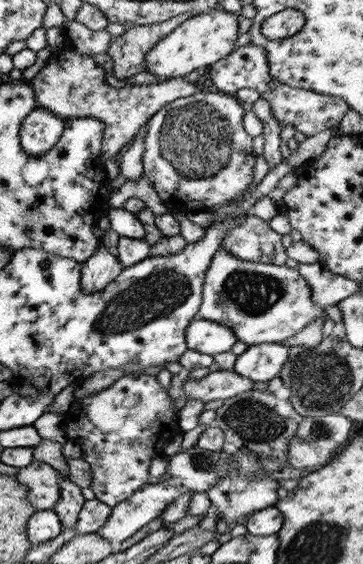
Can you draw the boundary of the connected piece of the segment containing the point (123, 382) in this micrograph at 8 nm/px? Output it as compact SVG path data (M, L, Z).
M144 371L128 373L120 377L110 387L84 399L74 399L68 409L65 420L67 440L80 444L84 452L84 461L92 467L92 484L100 502L114 508L139 491L149 478L152 459L162 452L164 445L180 434L177 409L171 400L169 390L164 388L154 375Z

